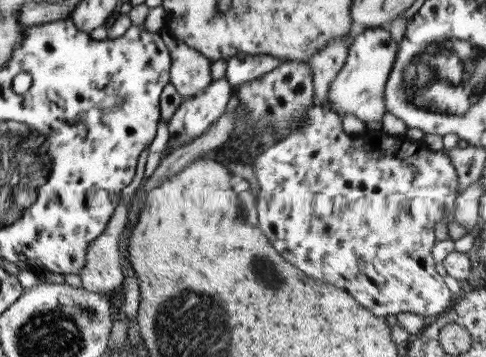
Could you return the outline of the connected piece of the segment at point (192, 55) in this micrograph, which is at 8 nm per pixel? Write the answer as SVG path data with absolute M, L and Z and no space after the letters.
M165 29L160 31L163 44L169 49L169 84L185 98L193 98L212 82L210 61L199 52L191 50L181 40L175 39Z

